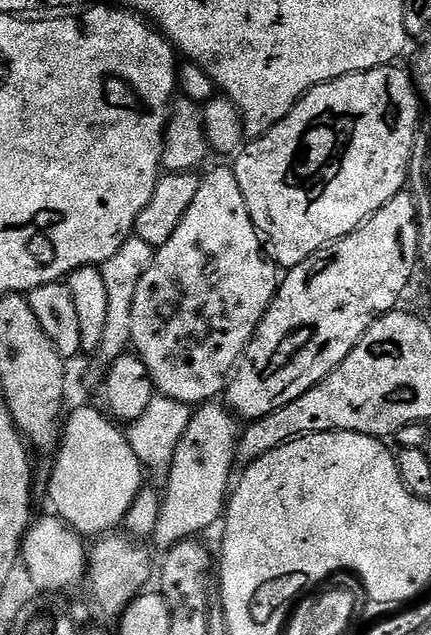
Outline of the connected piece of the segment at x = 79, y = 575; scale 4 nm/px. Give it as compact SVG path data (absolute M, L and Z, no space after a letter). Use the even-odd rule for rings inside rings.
M57 515L42 516L33 521L26 530L26 537L22 539L22 550L20 553L21 567L26 567L26 576L34 588L43 588L46 592L62 592L65 588L74 588L86 579L88 571L88 548L83 537L79 536L69 524L58 519Z

